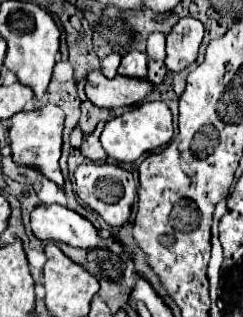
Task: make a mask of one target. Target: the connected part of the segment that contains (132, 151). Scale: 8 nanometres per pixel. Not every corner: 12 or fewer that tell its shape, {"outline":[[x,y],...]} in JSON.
{"outline":[[141,103],[105,123],[107,157],[133,163],[167,145],[173,115]]}

